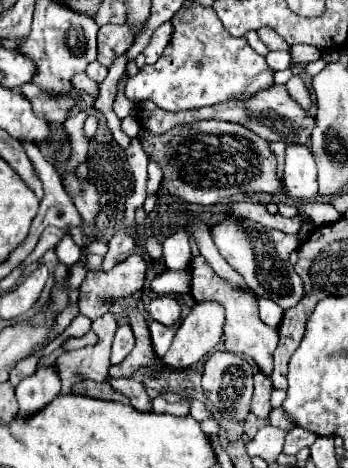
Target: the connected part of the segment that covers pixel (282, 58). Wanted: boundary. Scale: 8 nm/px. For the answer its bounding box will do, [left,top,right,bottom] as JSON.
[266,51,290,71]

